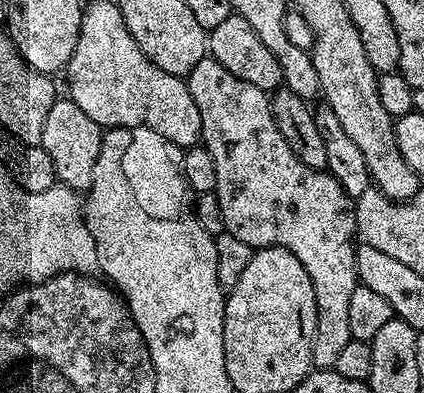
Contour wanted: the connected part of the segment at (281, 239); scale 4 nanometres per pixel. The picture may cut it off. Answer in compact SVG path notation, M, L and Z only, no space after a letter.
M205 57L198 61L191 73L187 75L186 82L190 89L190 97L194 97L194 105L198 105L198 113L202 116L200 138L203 146L207 147L210 157L214 157L215 193L218 197L218 205L222 209L223 230L229 235L238 237L238 241L246 241L246 245L250 245L254 249L284 247L290 253L294 253L298 257L298 261L302 261L302 269L306 269L306 273L314 285L314 297L316 298L316 336L312 342L312 366L316 369L335 368L338 356L342 353L342 348L353 338L350 333L350 321L348 320L350 296L354 294L354 289L358 286L356 277L356 248L358 243L356 240L356 213L353 200L349 199L340 182L333 175L329 175L327 170L315 171L310 169L310 165L306 165L302 161L298 161L298 157L294 157L294 149L290 149L290 145L286 145L286 137L282 137L282 133L278 133L278 125L272 116L272 105L269 96L262 89L258 89L254 85L234 77L234 73L230 73L230 69L222 69L222 65L218 65L218 61L211 57Z

